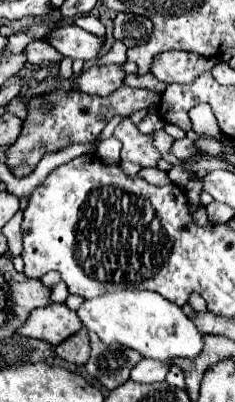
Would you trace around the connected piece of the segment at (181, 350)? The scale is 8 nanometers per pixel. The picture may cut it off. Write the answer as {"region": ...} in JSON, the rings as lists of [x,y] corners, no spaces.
{"region":[[[121,290],[103,294],[83,302],[77,310],[81,322],[93,330],[103,342],[119,342],[121,346],[141,352],[145,358],[169,362],[171,358],[195,358],[203,348],[203,334],[183,314],[179,306],[149,290]]]}

